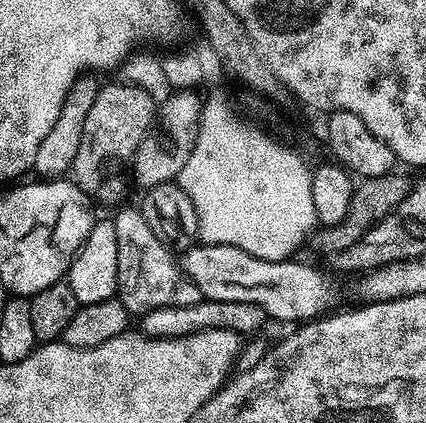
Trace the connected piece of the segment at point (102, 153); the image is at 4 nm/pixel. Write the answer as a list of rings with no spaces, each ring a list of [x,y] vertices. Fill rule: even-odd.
[[[115,82],[101,87],[94,107],[86,118],[82,142],[72,163],[71,179],[93,201],[119,205],[124,196],[124,180],[120,175],[129,171],[134,154],[156,118],[158,105],[146,90],[136,85]]]

